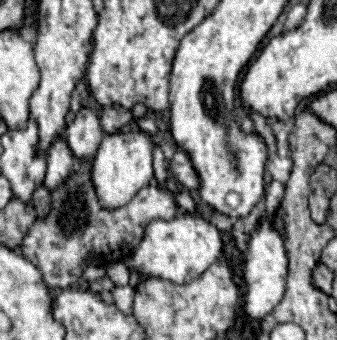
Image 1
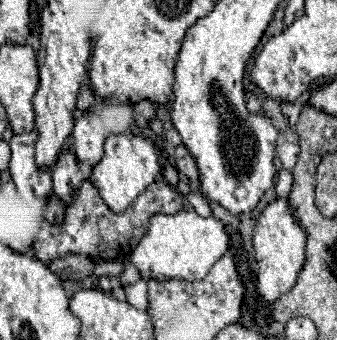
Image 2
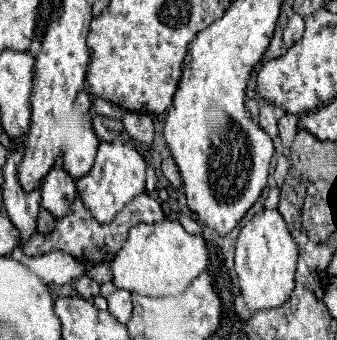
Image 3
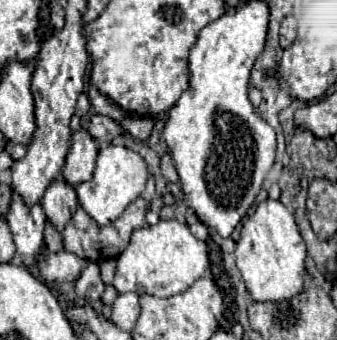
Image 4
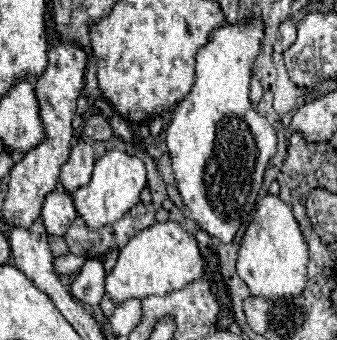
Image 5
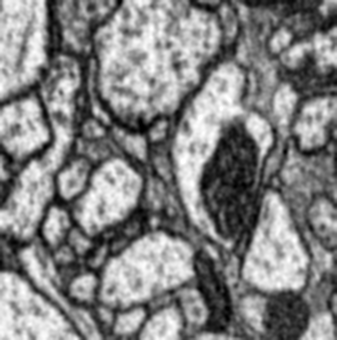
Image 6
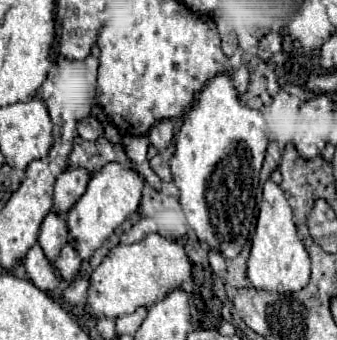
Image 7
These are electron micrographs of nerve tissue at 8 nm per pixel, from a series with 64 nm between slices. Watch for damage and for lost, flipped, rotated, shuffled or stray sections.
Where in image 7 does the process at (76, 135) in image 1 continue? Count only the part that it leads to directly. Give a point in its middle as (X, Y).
(70, 186)

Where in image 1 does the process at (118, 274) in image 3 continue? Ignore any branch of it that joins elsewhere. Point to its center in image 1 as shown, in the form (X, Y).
(180, 251)

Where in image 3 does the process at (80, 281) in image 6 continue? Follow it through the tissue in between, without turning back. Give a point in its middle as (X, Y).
(86, 288)

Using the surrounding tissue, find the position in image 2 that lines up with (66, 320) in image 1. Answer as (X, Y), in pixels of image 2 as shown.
(80, 317)

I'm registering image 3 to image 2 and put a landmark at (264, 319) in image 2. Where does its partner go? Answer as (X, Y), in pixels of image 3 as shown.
(243, 334)

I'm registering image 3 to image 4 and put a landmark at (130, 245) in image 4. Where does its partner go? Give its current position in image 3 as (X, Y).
(126, 246)

